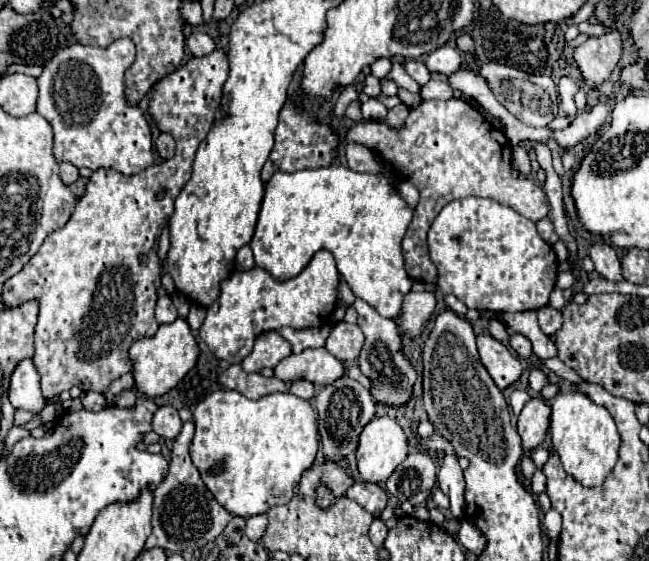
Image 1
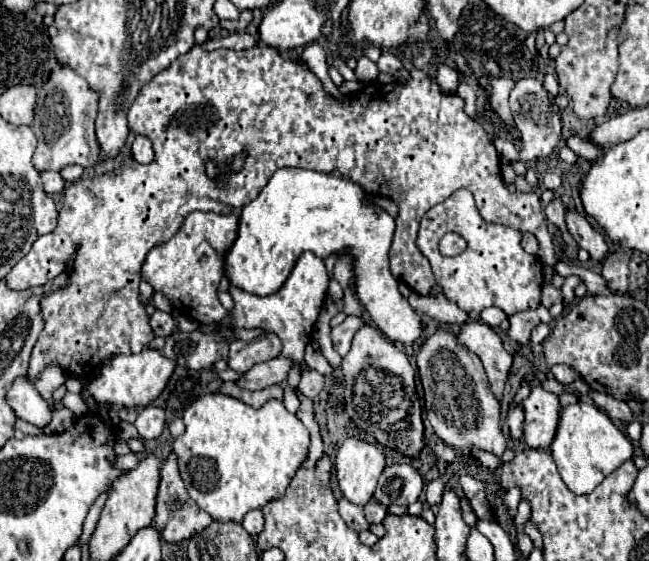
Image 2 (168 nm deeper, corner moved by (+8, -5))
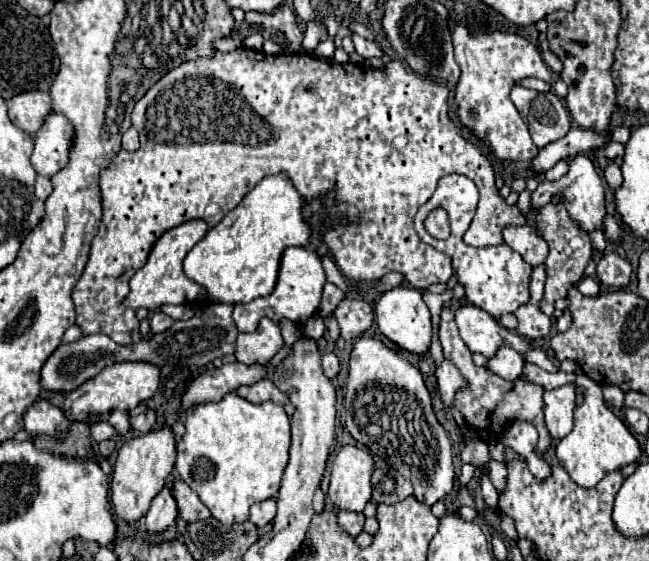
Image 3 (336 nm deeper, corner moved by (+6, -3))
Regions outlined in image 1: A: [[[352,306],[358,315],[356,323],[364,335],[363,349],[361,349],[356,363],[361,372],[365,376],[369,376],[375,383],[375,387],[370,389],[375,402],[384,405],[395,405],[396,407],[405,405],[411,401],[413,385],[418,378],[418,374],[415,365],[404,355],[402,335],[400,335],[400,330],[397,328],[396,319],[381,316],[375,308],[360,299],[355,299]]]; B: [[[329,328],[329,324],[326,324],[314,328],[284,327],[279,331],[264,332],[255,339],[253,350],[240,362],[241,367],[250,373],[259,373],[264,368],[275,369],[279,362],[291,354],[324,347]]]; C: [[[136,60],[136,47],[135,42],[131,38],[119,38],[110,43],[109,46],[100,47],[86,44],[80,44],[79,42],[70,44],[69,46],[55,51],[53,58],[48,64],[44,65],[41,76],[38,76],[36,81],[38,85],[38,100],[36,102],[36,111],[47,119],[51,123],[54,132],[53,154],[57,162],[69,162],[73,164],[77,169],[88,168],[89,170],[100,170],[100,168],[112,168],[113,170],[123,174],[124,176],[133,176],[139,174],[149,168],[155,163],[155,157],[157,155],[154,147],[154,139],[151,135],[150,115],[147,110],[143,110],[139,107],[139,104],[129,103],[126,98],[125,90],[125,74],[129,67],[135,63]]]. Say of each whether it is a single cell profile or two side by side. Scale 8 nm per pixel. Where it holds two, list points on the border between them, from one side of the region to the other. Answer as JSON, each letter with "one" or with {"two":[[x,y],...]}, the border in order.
{"A":"one","B":{"two":[[278,331],[290,345],[293,353]]},"C":"one"}

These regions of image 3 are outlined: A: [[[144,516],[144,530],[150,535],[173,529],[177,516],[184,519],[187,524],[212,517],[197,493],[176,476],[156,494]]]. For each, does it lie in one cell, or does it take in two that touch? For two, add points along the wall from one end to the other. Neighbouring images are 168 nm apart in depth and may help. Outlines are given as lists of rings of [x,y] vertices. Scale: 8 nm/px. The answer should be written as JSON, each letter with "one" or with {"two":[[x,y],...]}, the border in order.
{"A":{"two":[[169,483],[169,489],[173,495],[178,515]]}}

